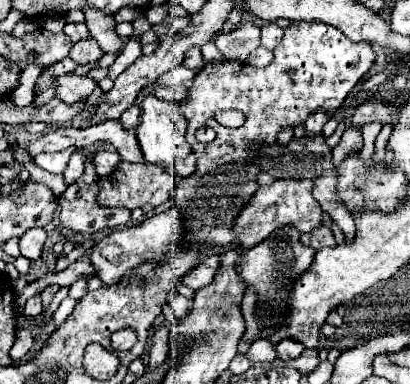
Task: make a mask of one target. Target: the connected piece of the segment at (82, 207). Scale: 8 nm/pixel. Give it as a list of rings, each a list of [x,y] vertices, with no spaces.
[[[94,153],[86,159],[86,171],[84,175],[74,181],[66,193],[60,195],[60,221],[64,227],[90,235],[102,229],[116,229],[130,219],[128,209],[100,209],[96,205],[96,193],[98,193],[98,175],[94,173],[92,163]]]

